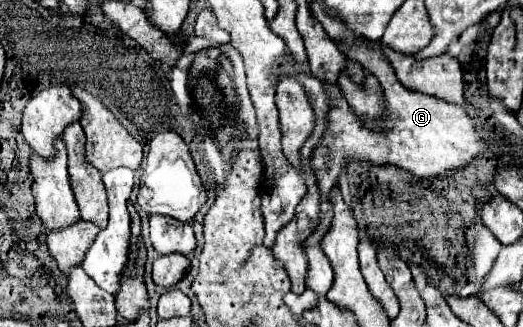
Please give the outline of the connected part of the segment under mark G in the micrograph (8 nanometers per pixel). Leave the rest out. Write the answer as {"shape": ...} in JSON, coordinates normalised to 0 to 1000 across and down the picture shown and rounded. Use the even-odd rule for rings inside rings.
{"shape":[[[677,135],[665,141],[658,165],[673,171],[692,196],[696,214],[711,220],[730,275],[734,275],[734,330],[738,330],[738,367],[723,379],[719,391],[704,385],[692,355],[685,355],[662,312],[654,275],[646,257],[616,257],[620,281],[627,287],[631,330],[627,330],[627,391],[612,434],[604,440],[597,465],[597,514],[604,532],[604,563],[612,581],[612,654],[608,654],[608,691],[604,703],[581,734],[581,771],[589,789],[589,838],[585,838],[585,875],[597,881],[608,905],[623,905],[623,893],[635,875],[635,813],[623,789],[623,777],[612,758],[612,734],[620,709],[631,697],[635,673],[635,636],[627,618],[627,593],[646,557],[650,520],[669,489],[707,495],[707,502],[750,502],[761,514],[772,514],[776,526],[799,538],[799,544],[826,544],[826,538],[853,538],[864,520],[887,514],[899,489],[914,477],[929,453],[929,440],[914,422],[910,391],[902,385],[895,349],[876,318],[860,318],[853,306],[841,306],[834,294],[818,294],[807,281],[792,281],[780,269],[769,269],[765,245],[757,239],[757,220],[750,196],[738,183],[738,171],[700,135]]]}

